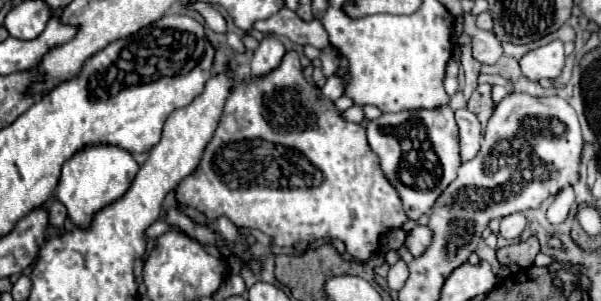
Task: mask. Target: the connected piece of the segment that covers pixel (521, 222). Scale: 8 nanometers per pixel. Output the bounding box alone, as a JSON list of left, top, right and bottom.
[501,214,527,238]

